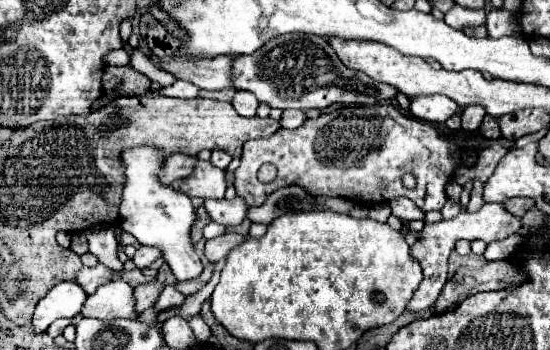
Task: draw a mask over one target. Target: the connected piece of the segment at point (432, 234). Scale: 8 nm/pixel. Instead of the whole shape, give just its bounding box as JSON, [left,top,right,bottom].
[407,203,523,311]

